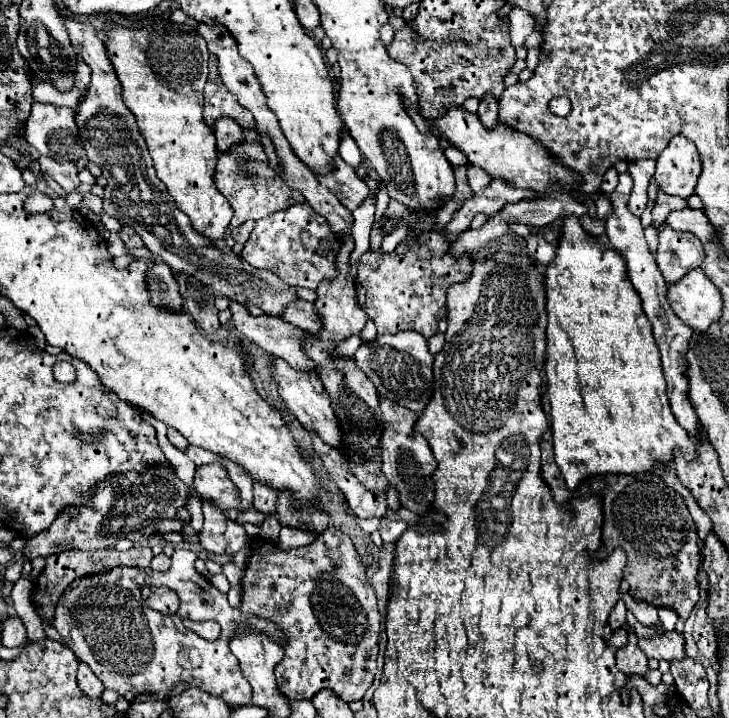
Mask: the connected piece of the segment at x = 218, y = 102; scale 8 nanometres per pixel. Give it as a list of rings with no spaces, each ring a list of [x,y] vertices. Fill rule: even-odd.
[[[215,54],[209,56],[209,78],[207,78],[207,84],[205,84],[205,90],[203,90],[203,120],[207,122],[209,128],[215,126],[215,122],[223,116],[229,116],[233,118],[241,128],[245,130],[253,130],[257,124],[253,120],[253,114],[243,108],[237,100],[237,96],[233,96],[225,84],[221,82],[219,78],[219,60]]]

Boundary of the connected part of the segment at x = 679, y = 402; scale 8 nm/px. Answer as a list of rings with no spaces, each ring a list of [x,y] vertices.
[[[629,172],[619,174],[619,184],[615,188],[615,192],[609,196],[613,202],[613,212],[607,218],[607,238],[611,242],[611,246],[625,256],[627,260],[627,270],[629,270],[629,278],[635,286],[635,290],[639,292],[641,300],[643,300],[643,310],[649,318],[649,322],[653,324],[653,334],[655,334],[655,342],[659,346],[661,352],[661,360],[663,360],[663,372],[665,372],[665,380],[667,380],[667,396],[669,396],[669,404],[673,410],[673,416],[677,418],[677,422],[687,430],[687,434],[697,440],[703,434],[703,428],[689,404],[687,398],[687,380],[685,380],[685,348],[689,348],[689,338],[691,338],[691,328],[687,324],[683,324],[675,312],[671,310],[669,302],[665,300],[665,292],[667,292],[667,282],[663,280],[655,256],[649,250],[645,236],[643,236],[643,226],[641,220],[637,216],[633,216],[627,210],[627,202],[629,202],[629,194],[633,188],[633,178],[629,176]]]

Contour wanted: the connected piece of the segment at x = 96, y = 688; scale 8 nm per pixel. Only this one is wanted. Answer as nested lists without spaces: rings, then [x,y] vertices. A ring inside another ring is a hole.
[[[79,664],[77,682],[79,682],[79,688],[81,688],[81,692],[85,696],[89,696],[89,698],[101,698],[103,684],[101,684],[101,680],[97,680],[97,676],[93,676],[93,672],[89,672],[89,668],[85,668],[85,664]]]

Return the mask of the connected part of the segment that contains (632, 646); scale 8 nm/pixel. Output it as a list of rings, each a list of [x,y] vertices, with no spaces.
[[[628,626],[627,631],[629,640],[627,640],[627,646],[623,646],[623,648],[619,648],[616,651],[616,666],[621,672],[625,672],[625,674],[639,674],[639,676],[643,676],[649,670],[647,658],[639,650],[639,639],[635,636],[634,627]]]

